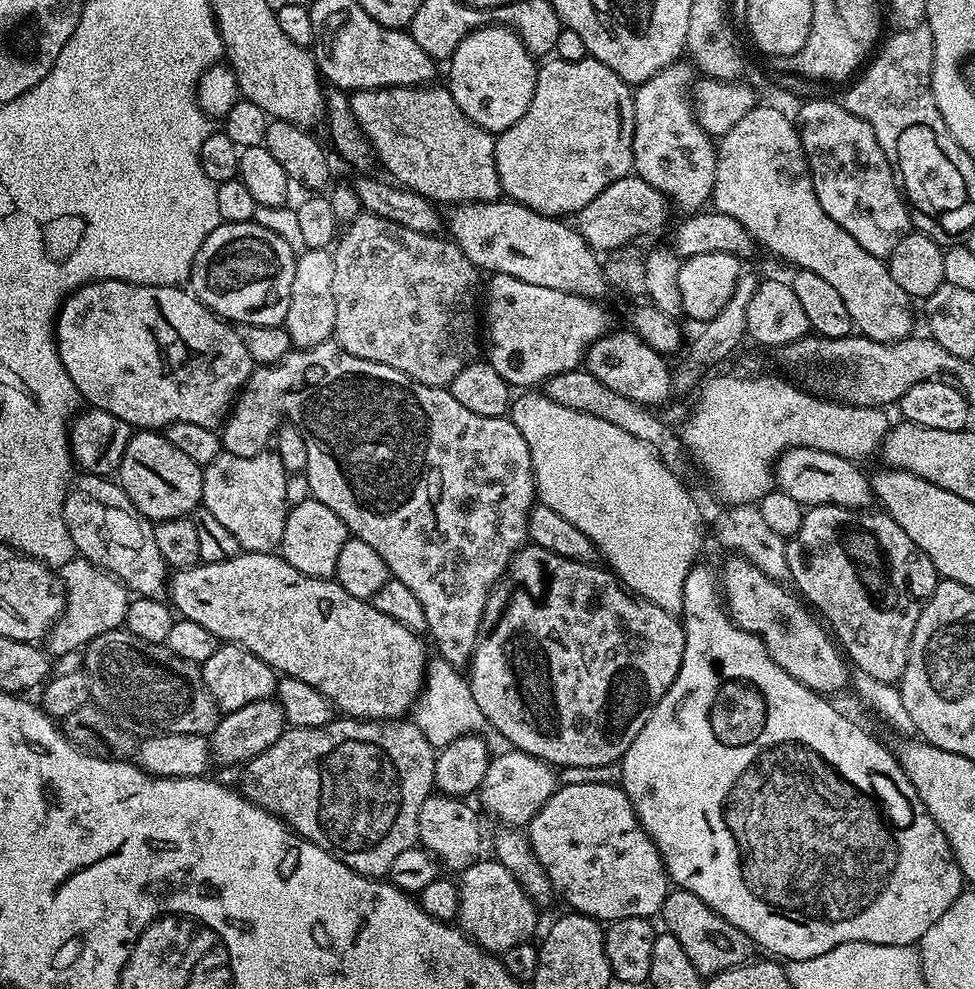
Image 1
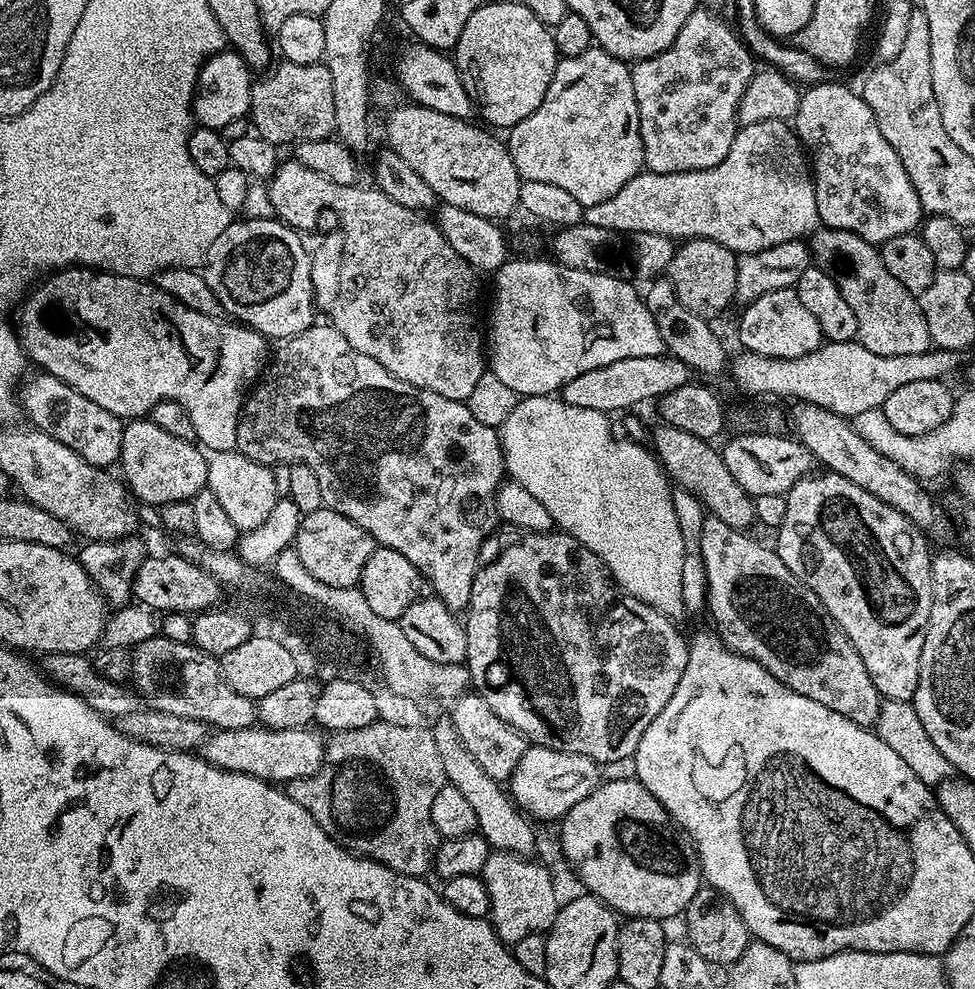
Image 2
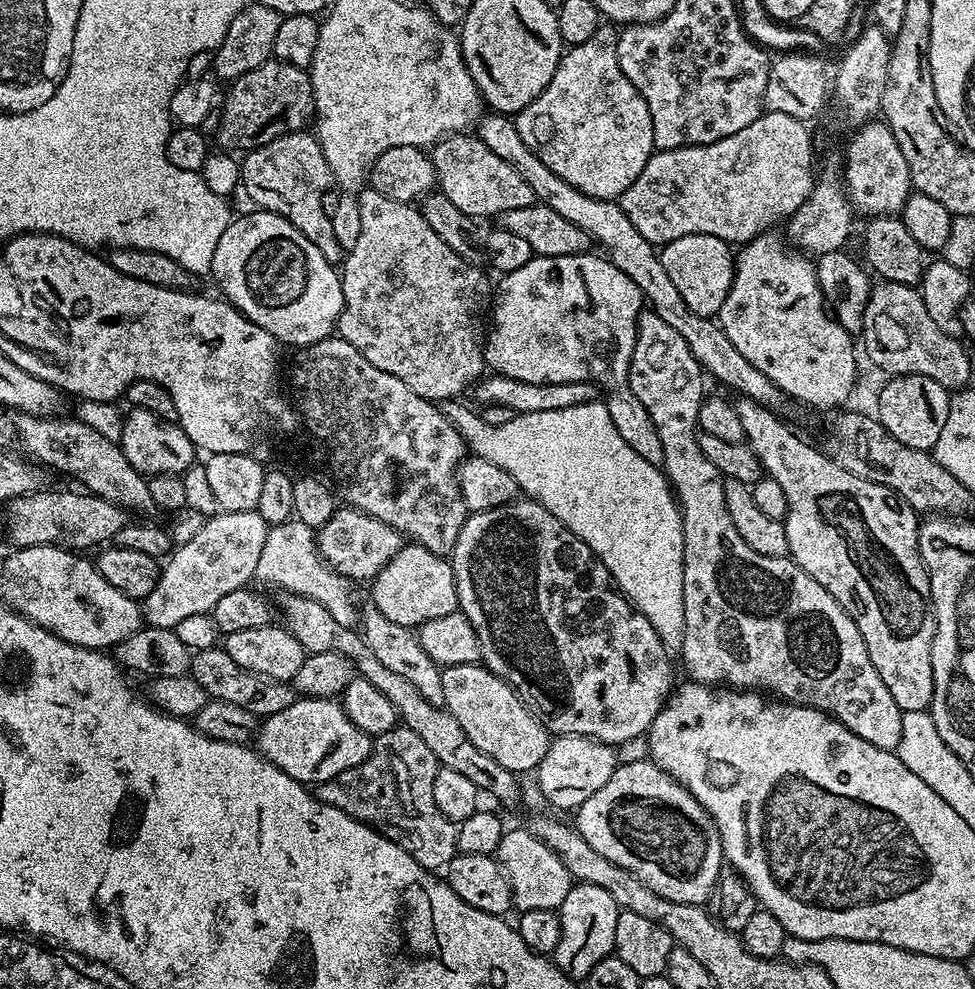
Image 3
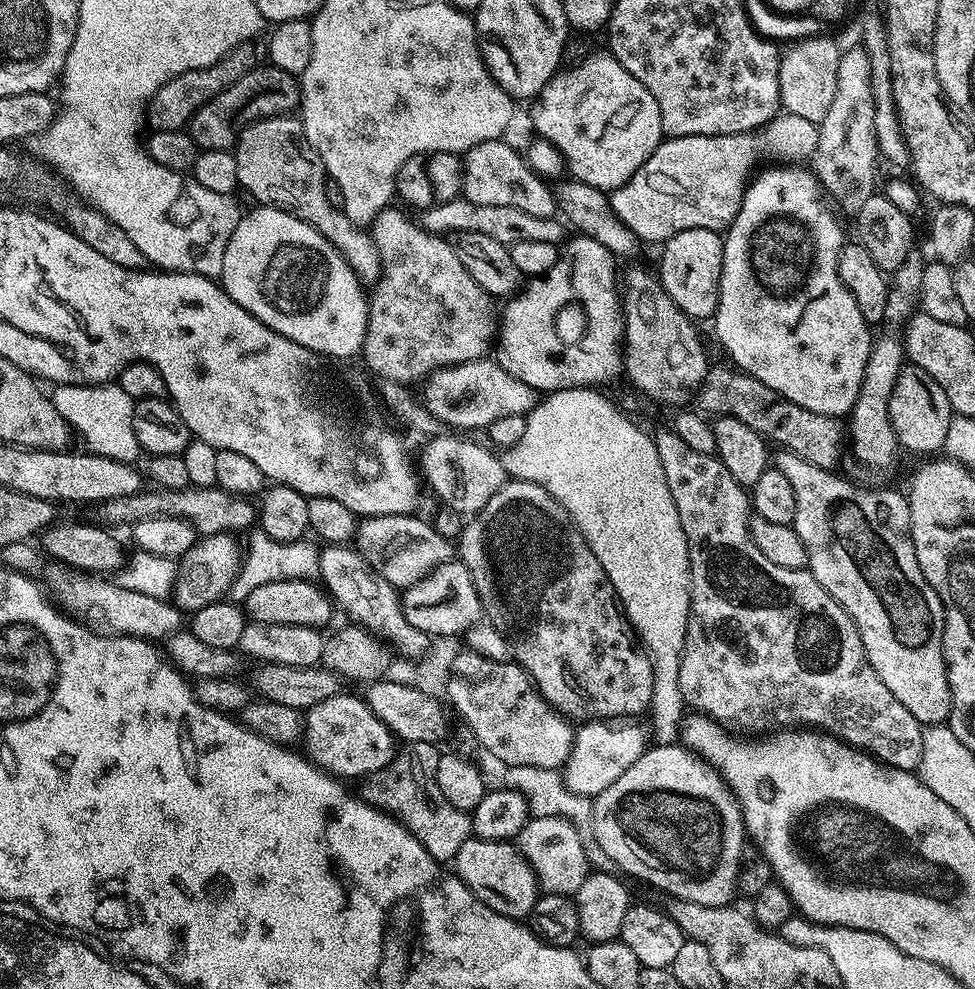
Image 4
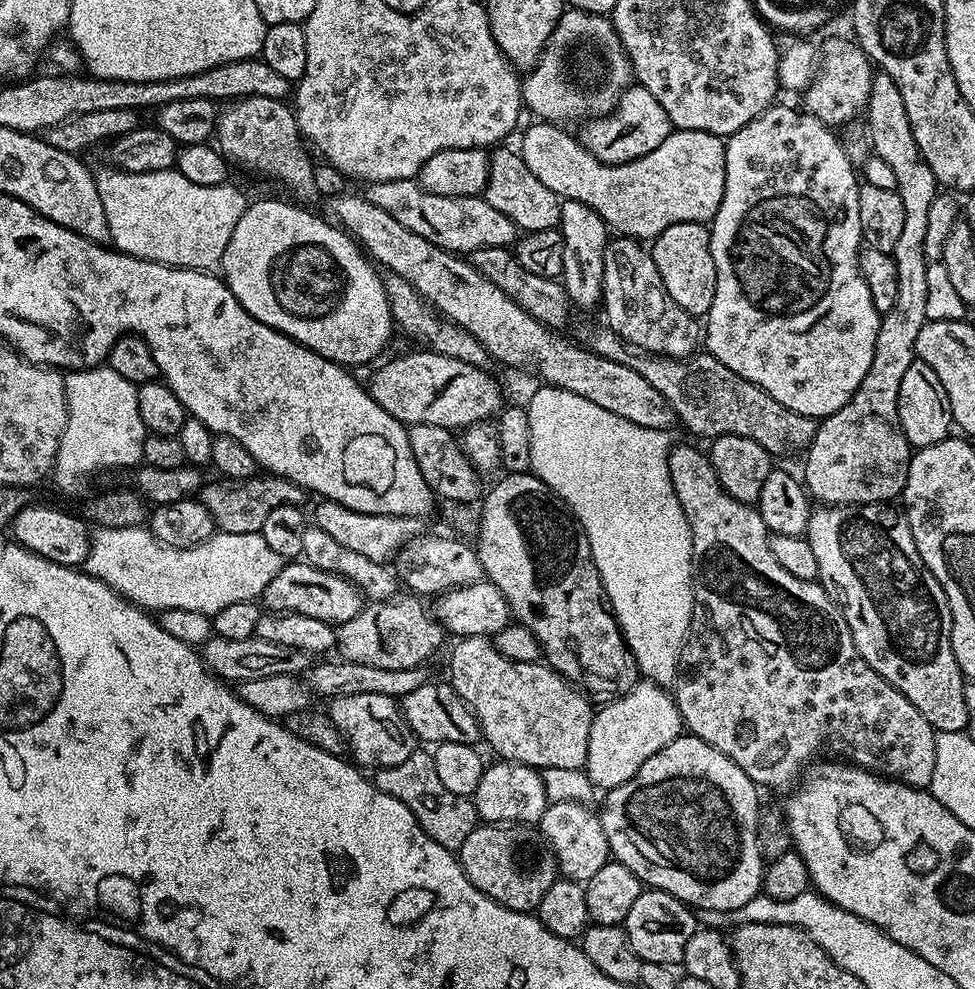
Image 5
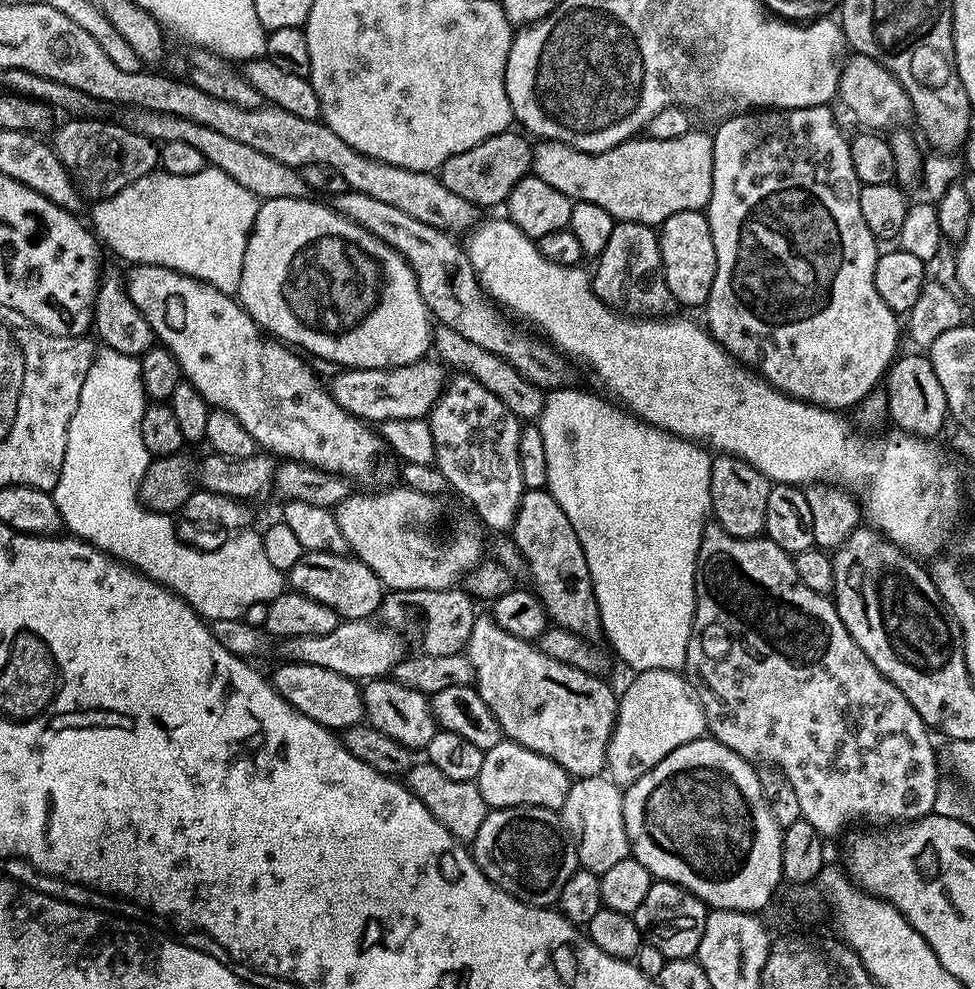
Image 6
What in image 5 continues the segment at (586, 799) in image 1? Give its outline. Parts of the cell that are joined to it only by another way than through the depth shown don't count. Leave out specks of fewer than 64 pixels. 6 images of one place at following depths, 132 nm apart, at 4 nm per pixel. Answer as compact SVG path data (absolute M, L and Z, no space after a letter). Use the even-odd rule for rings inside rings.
M681 734L677 740L670 742L670 746L666 746L662 750L658 750L658 754L646 758L646 762L642 762L638 774L634 774L634 778L622 782L622 786L607 789L605 796L608 797L605 798L604 805L598 808L598 815L602 822L602 830L606 830L608 851L614 857L615 863L631 870L640 879L641 885L670 894L693 909L705 908L708 912L727 914L738 910L738 906L746 906L746 902L750 902L750 898L761 895L762 892L766 861L760 852L760 843L758 842L758 814L762 807L762 799L760 800L759 794L761 795L757 784L733 760L726 758L726 754L722 754L722 750L702 742L702 738L697 736Z

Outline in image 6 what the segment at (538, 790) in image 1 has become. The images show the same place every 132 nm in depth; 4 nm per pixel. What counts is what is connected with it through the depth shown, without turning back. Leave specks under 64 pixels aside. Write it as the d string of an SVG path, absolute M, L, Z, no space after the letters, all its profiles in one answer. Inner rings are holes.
M646 670L645 672L637 672L631 677L633 680L624 688L624 693L621 691L618 696L616 705L616 725L612 731L612 737L608 743L608 763L606 765L607 775L615 784L627 786L633 784L638 778L642 778L642 774L646 774L650 770L654 770L654 766L658 766L658 762L662 762L662 758L666 758L666 754L670 754L674 750L678 750L678 746L686 746L686 742L694 742L701 739L705 735L708 723L704 717L704 707L700 705L700 700L691 684L680 672L671 672L670 670Z

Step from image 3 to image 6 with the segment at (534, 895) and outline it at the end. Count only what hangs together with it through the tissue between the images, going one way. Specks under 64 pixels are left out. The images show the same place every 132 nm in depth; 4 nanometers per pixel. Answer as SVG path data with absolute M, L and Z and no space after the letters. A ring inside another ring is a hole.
M607 775L573 779L566 794L566 802L558 809L564 826L576 842L579 867L597 874L610 870L617 862L629 859L626 822L622 818L624 794L621 785L615 784Z

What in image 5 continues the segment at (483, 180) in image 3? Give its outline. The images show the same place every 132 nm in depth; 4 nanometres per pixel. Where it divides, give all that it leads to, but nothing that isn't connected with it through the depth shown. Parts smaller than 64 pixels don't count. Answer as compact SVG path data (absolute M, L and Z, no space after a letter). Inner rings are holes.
M496 146L491 149L488 157L490 174L482 193L484 200L494 206L494 210L502 210L506 218L516 223L521 233L550 230L560 227L561 197L550 190L543 182L538 182L534 174L530 174L530 166L521 158L519 151L512 152L508 146Z

